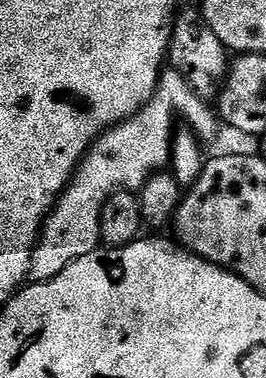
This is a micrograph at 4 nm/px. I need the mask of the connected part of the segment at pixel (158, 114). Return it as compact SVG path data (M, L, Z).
M165 69L152 99L133 118L105 130L77 166L72 181L44 220L44 228L29 262L28 278L32 282L48 282L58 276L62 268L89 254L88 242L100 242L100 217L108 197L121 192L140 191L153 174L161 173L171 163L172 139L178 126L176 114L185 118L188 121L185 123L205 143L214 141L216 133L222 130L217 111L192 91L178 71Z

